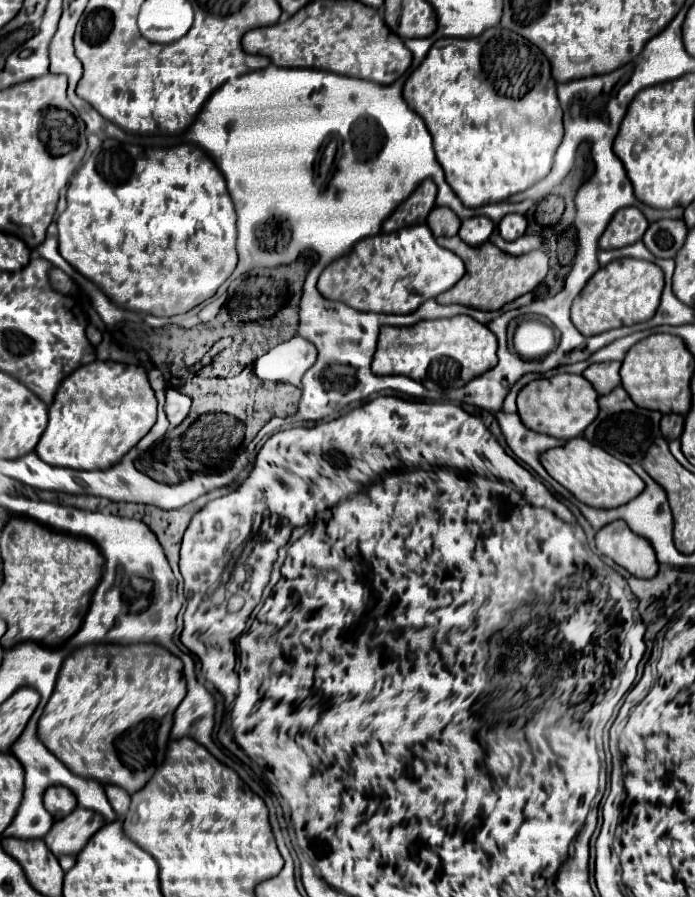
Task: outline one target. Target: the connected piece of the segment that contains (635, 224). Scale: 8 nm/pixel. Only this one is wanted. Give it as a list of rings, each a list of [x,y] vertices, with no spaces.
[[[633,206],[617,210],[617,214],[611,218],[607,230],[599,238],[599,248],[623,248],[629,244],[635,244],[643,238],[649,222],[647,218]]]

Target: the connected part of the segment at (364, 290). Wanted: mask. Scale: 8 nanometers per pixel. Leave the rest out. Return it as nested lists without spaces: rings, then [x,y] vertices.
[[[427,224],[409,226],[397,234],[377,234],[359,240],[347,256],[333,260],[319,276],[319,292],[363,312],[411,314],[423,302],[453,288],[465,274],[463,260],[441,248]]]

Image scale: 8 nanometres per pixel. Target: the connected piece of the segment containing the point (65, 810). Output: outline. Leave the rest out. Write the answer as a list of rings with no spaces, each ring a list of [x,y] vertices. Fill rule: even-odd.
[[[49,786],[43,794],[43,804],[47,812],[55,820],[59,820],[59,818],[65,818],[65,814],[69,814],[77,806],[77,800],[67,786]]]

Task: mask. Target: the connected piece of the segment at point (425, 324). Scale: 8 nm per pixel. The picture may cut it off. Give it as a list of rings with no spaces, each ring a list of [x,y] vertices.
[[[453,316],[447,320],[423,320],[415,326],[383,326],[379,334],[377,352],[373,358],[373,372],[403,374],[421,382],[427,390],[451,390],[461,388],[475,376],[497,364],[497,338],[481,322],[471,316]]]

